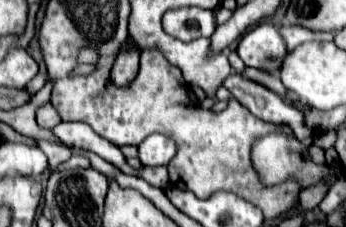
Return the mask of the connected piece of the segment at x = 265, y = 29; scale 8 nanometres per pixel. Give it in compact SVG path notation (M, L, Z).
M261 22L241 38L237 54L245 66L275 74L281 70L287 56L287 46L271 22Z

